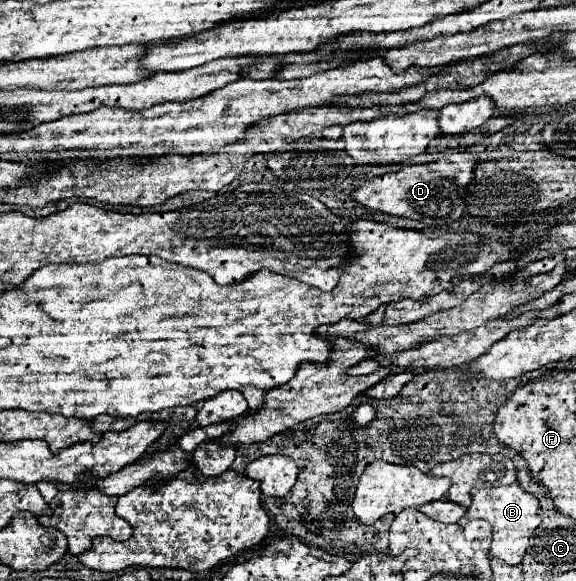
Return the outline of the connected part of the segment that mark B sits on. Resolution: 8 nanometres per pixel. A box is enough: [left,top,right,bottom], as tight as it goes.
[459,483,541,565]

